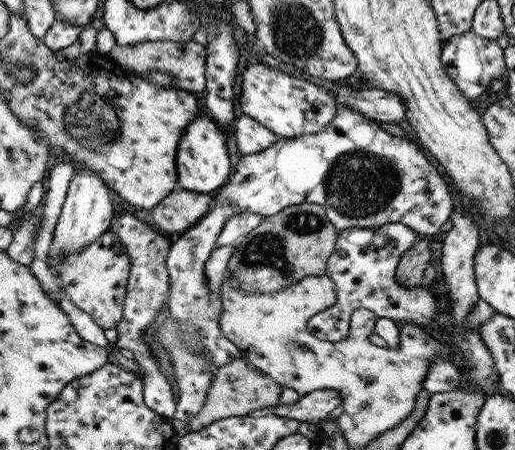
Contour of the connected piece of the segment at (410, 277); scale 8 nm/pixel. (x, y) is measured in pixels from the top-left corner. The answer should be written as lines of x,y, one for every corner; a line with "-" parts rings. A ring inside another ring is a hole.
422,237
407,250
396,265
397,282
401,286
422,286
425,269
431,262
431,238

